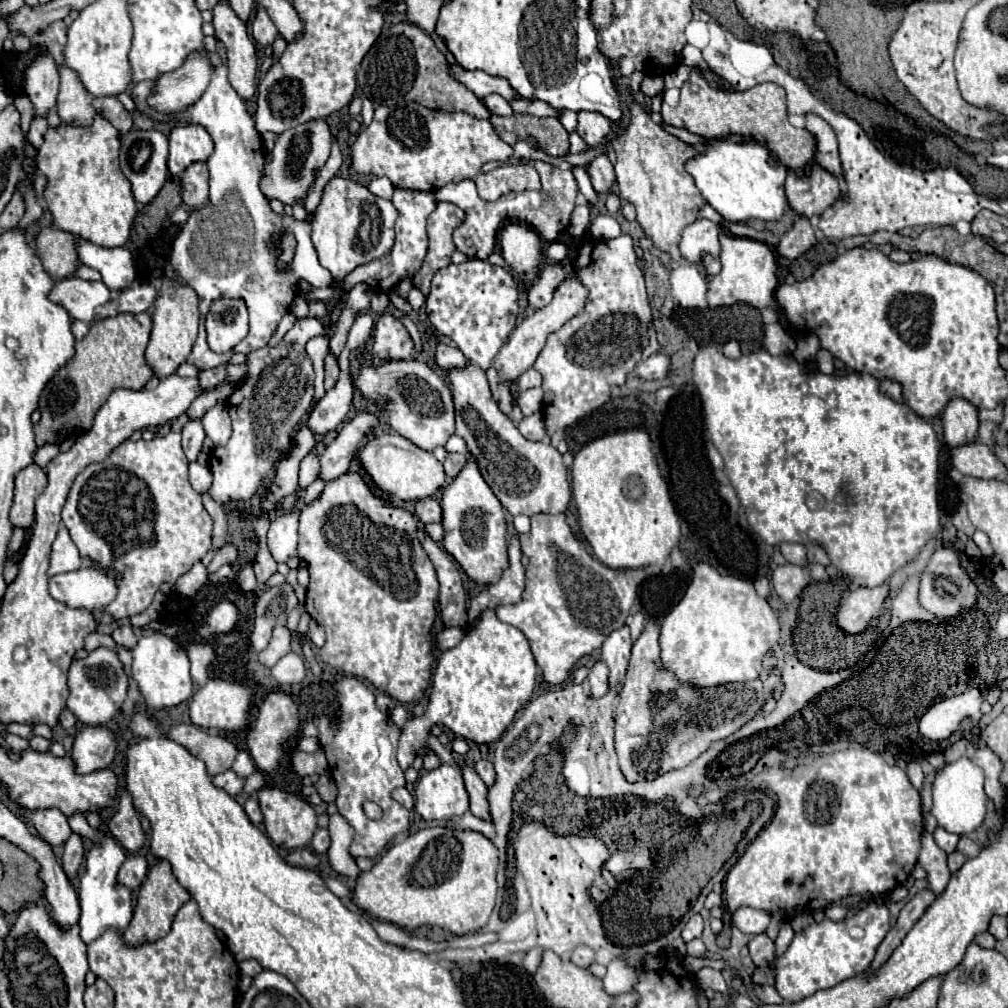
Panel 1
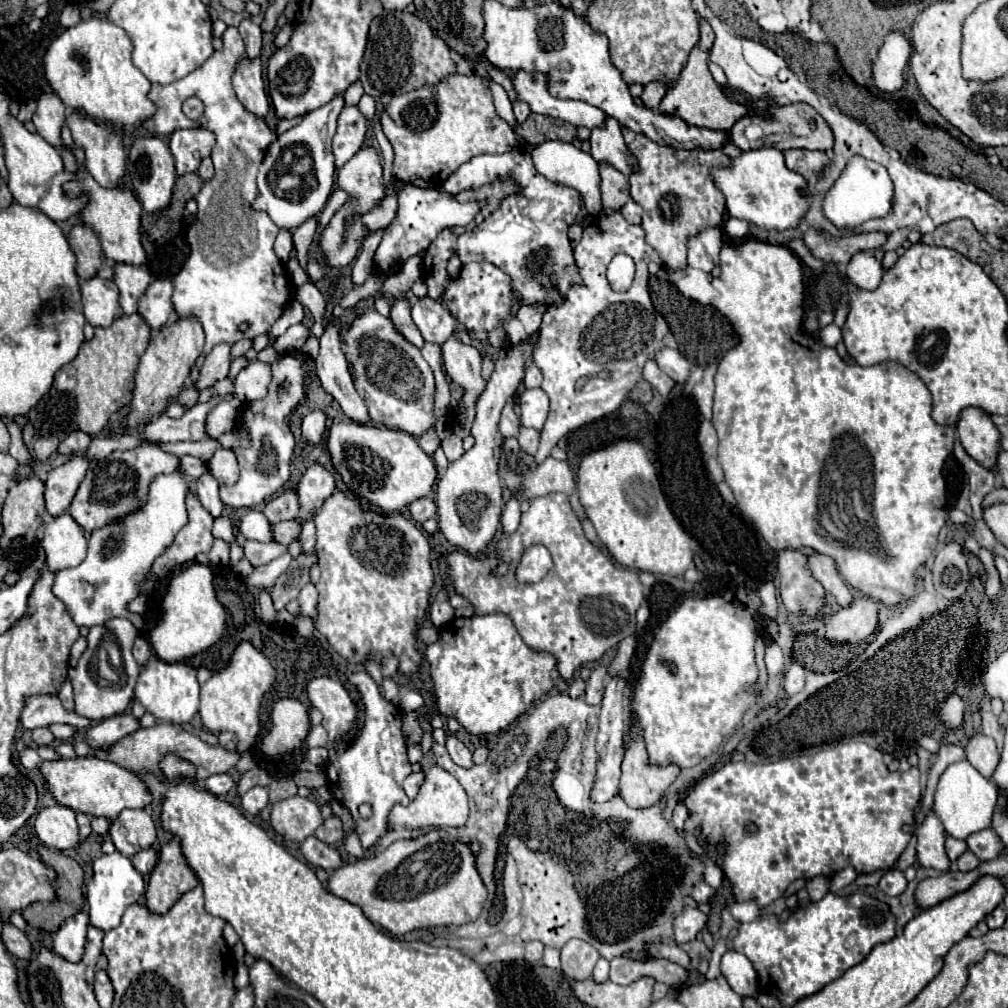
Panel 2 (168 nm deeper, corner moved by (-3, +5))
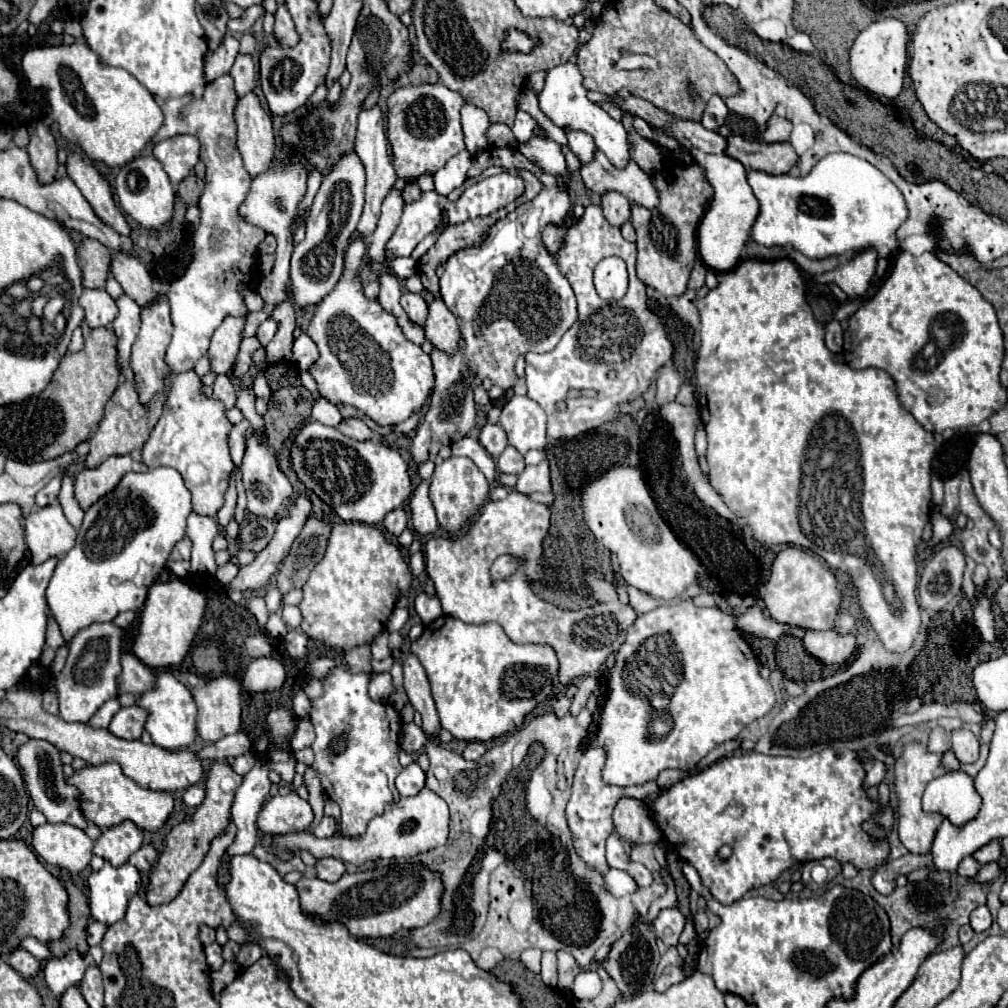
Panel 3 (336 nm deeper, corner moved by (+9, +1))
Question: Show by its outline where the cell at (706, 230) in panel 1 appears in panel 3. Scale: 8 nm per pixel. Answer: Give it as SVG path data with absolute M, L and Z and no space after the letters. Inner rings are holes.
M698 265L696 269L692 269L688 287L690 287L690 289L700 289L700 287L704 287L704 281L706 281L706 267Z

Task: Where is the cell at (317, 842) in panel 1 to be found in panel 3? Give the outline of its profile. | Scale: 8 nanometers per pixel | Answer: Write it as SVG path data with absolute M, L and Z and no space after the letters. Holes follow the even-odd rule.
M322 817L322 821L316 825L314 833L316 833L316 837L332 837L338 833L338 825L332 817Z

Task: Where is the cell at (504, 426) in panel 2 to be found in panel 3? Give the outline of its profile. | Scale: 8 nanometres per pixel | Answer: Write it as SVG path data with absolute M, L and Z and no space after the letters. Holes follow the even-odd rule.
M484 425L480 431L480 443L484 445L484 449L492 459L498 459L506 449L508 439L504 429L500 429L500 425Z

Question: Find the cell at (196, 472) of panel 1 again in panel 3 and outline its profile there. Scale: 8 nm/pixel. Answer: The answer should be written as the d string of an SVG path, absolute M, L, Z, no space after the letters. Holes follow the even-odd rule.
M190 513L186 537L192 541L192 573L214 575L214 549L212 541L218 535L218 525L212 517L200 517Z

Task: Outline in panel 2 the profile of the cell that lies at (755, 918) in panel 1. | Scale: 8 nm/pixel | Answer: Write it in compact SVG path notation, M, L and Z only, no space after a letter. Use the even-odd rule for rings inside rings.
M826 893L824 899L820 899L818 903L810 903L804 909L798 909L788 921L778 923L778 919L774 915L764 915L760 917L760 909L756 907L754 901L734 902L730 905L729 910L735 919L740 921L740 929L738 935L734 937L734 945L732 949L744 953L756 967L758 973L758 983L760 983L760 991L762 993L772 993L776 995L784 1007L792 1007L798 999L812 995L816 991L820 991L824 985L828 985L830 981L838 979L842 973L846 973L852 965L858 965L860 961L864 961L864 957L872 951L874 945L890 941L894 937L894 915L890 913L890 909L886 905L872 909L872 907L856 907L852 901L842 899L836 893Z

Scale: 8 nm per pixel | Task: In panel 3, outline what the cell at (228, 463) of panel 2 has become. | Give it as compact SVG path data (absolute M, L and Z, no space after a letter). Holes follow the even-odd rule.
M166 295L160 301L154 301L148 309L142 311L142 327L132 345L132 369L134 381L138 389L138 397L142 405L148 405L156 393L164 393L166 401L162 407L162 415L150 437L142 449L142 463L148 467L170 465L176 467L192 493L194 513L216 517L216 513L224 505L224 495L230 485L230 475L234 471L234 463L230 457L228 435L234 427L226 417L226 407L220 399L212 399L204 395L202 377L196 375L194 369L184 373L174 373L166 361L166 347L172 337L172 319Z

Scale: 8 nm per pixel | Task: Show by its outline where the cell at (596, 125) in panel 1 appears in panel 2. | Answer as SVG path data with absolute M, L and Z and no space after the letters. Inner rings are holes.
M606 117L602 127L594 127L590 135L590 143L592 143L590 153L596 161L608 161L624 175L630 175L634 159L628 153L628 147L624 143L624 137L616 119Z

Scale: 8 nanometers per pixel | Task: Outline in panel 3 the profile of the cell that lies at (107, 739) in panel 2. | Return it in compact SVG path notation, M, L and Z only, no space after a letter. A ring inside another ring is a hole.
M140 705L122 707L114 715L114 719L112 719L108 729L116 737L122 737L122 739L140 739L142 733L144 733L146 719L148 719L148 711L144 707L140 707Z

